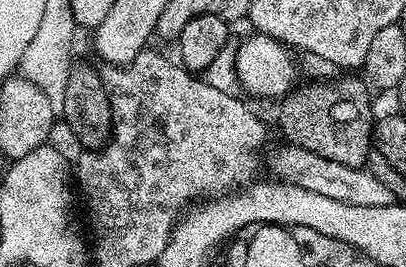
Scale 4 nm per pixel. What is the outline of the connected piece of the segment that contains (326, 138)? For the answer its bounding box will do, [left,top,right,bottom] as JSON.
[279,76,373,168]

